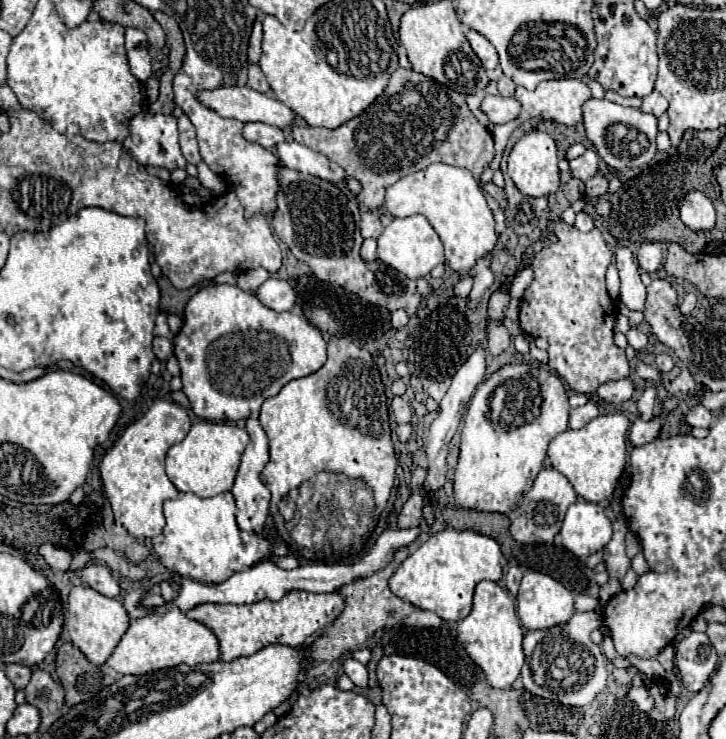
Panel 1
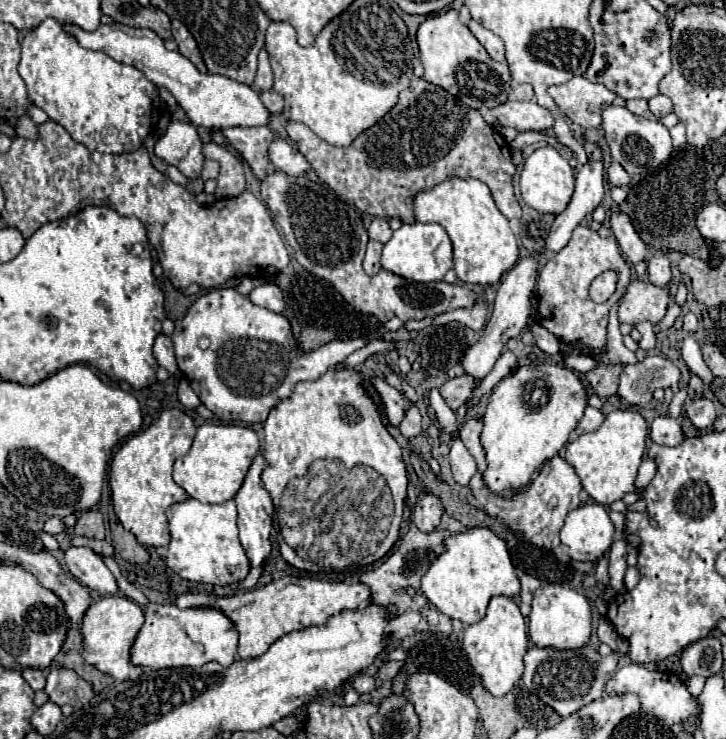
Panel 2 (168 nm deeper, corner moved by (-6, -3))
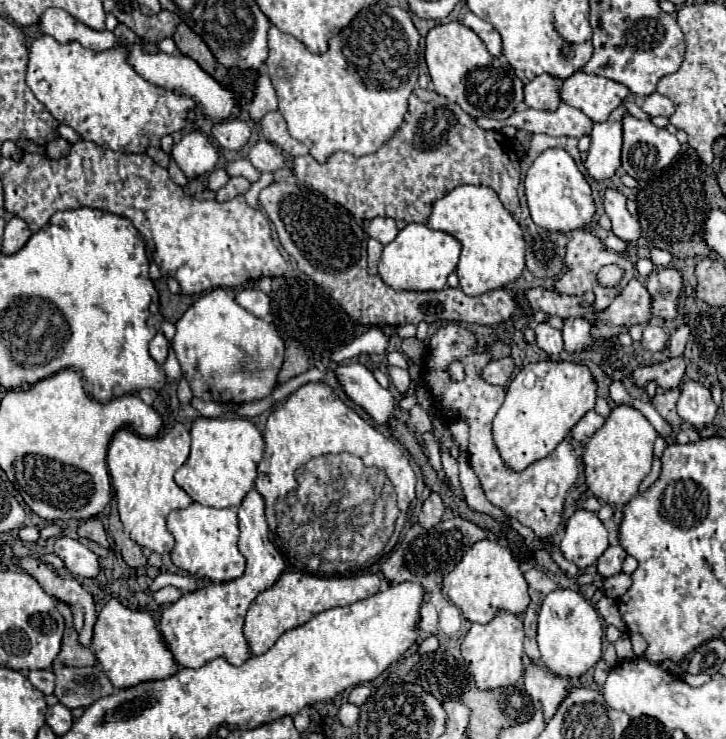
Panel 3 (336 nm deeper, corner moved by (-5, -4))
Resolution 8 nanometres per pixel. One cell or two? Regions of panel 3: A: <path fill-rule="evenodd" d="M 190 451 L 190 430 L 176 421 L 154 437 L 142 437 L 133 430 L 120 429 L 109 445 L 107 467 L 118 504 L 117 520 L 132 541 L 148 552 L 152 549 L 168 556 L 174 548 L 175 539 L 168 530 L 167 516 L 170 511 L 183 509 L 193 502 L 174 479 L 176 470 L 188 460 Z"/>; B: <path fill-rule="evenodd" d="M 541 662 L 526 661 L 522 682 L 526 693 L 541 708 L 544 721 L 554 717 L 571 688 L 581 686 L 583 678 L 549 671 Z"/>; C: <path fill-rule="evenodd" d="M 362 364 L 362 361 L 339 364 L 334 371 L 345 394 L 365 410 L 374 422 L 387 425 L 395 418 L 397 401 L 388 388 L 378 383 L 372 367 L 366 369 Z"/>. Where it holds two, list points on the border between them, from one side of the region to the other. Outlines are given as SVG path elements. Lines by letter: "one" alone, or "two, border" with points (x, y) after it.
A: one
B: one
C: one

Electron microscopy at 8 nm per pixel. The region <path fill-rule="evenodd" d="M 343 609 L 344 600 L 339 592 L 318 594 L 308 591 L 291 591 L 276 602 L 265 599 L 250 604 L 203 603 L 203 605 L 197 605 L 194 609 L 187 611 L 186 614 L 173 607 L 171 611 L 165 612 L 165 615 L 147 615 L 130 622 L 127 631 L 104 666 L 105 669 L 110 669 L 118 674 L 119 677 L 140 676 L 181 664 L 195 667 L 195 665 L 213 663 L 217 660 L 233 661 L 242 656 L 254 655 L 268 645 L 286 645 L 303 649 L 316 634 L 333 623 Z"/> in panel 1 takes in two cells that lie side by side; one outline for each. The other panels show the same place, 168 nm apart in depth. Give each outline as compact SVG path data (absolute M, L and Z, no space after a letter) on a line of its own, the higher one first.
M291 591L276 602L265 599L250 604L203 603L187 611L186 616L213 631L219 640L220 661L228 662L242 656L254 655L268 645L303 649L316 634L333 623L343 609L344 600L339 592L318 594Z
M173 607L171 611L165 612L165 615L147 615L130 622L127 631L104 666L119 677L140 676L181 664L195 667L217 660L220 660L219 640L213 631L203 623L189 619L180 609Z

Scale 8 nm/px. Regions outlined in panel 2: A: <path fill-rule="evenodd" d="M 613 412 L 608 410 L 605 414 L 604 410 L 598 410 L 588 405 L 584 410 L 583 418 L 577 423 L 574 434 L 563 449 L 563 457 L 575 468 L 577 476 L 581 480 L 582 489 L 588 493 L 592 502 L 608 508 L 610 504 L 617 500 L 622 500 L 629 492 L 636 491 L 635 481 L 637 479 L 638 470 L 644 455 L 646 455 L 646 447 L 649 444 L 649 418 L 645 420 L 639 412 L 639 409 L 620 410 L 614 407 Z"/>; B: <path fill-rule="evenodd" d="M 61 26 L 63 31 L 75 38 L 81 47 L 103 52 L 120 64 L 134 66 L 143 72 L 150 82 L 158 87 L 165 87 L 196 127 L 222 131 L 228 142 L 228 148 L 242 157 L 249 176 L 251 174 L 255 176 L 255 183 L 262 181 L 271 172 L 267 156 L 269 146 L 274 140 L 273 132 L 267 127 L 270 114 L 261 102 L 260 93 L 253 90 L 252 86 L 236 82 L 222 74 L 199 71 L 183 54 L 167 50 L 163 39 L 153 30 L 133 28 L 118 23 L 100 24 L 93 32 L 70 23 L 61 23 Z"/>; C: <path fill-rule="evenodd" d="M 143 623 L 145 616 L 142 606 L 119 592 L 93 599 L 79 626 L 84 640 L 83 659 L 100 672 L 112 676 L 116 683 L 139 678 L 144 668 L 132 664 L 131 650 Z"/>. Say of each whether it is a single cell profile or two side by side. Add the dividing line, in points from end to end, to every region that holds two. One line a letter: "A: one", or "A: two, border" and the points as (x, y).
A: two, border (605, 414), (602, 424), (597, 429), (575, 436)
B: two, border (266, 125), (236, 125), (224, 127), (221, 130)
C: one

